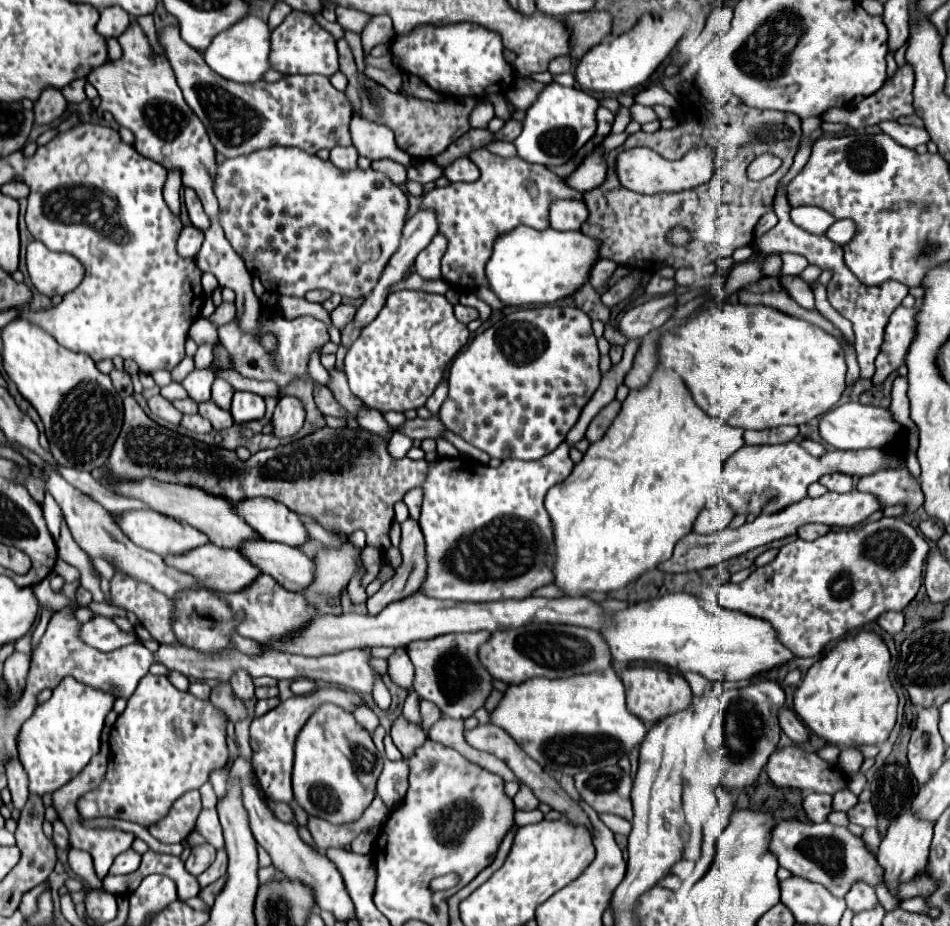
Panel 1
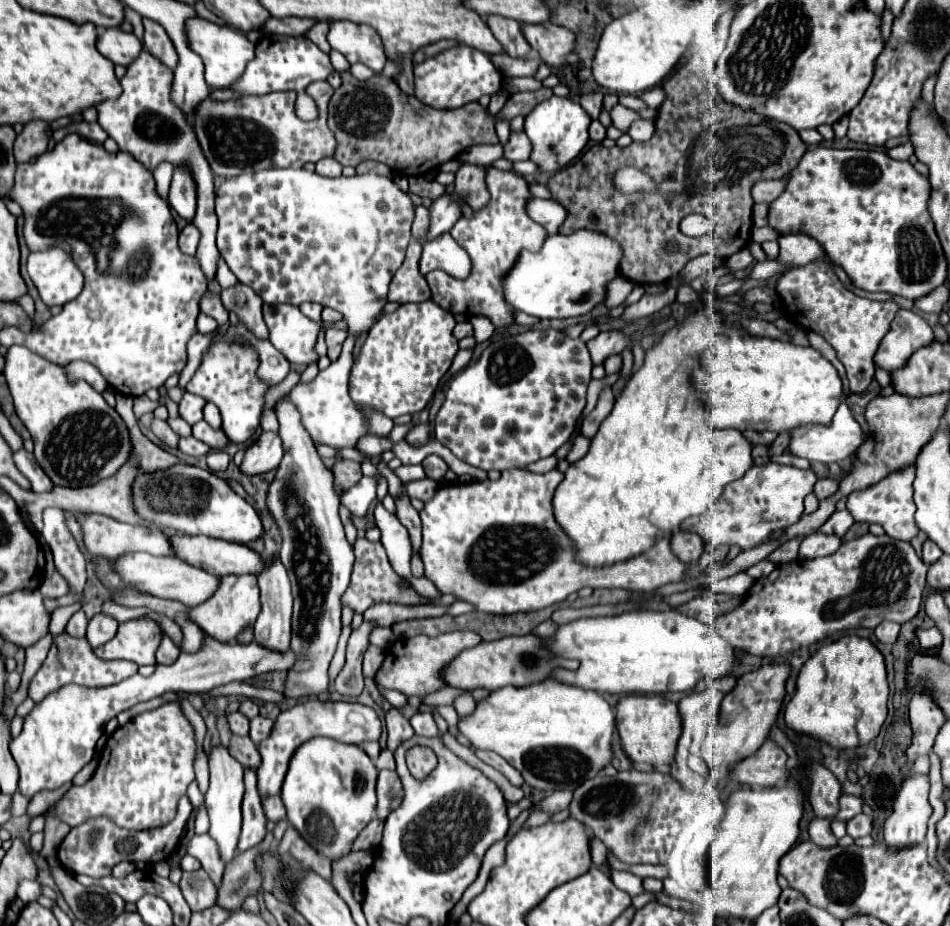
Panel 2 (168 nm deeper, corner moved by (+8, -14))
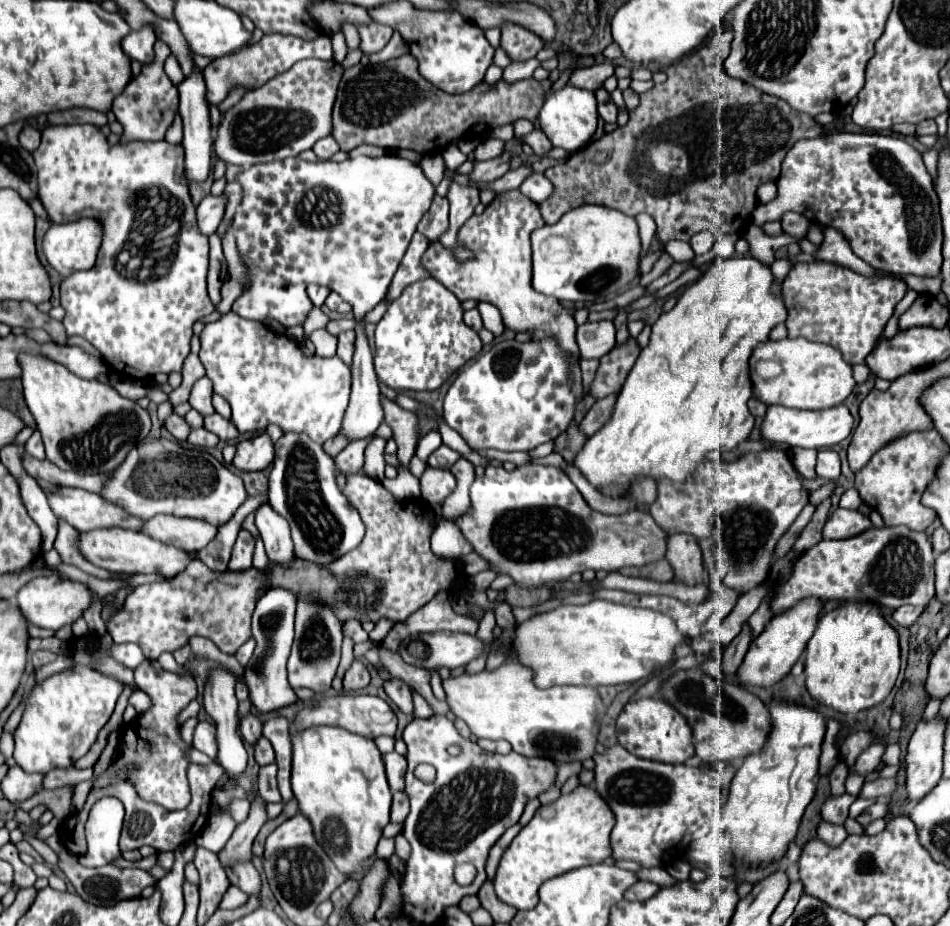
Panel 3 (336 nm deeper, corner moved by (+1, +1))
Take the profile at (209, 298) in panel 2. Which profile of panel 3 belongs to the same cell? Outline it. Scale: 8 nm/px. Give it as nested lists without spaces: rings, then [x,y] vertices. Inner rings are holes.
[[[233,312],[221,316],[217,322],[205,324],[199,338],[199,358],[205,366],[207,378],[213,382],[213,390],[231,404],[231,420],[239,432],[257,432],[265,430],[269,424],[277,424],[283,434],[303,432],[319,444],[337,436],[351,394],[351,372],[343,364],[343,360],[339,360],[339,356],[305,356],[299,344],[287,338],[283,332],[273,332],[263,322],[245,320]]]

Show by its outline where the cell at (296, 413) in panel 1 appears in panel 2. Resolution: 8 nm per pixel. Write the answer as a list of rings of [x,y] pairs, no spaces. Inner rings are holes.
[[[262,433],[254,445],[246,449],[246,457],[240,465],[240,469],[248,475],[266,473],[270,469],[276,469],[280,465],[280,459],[284,457],[284,447],[280,433]]]

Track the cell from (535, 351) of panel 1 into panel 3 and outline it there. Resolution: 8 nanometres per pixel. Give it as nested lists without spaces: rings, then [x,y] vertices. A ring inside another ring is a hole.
[[[499,340],[475,362],[471,362],[457,374],[455,382],[451,384],[445,396],[443,418],[475,450],[495,448],[505,452],[511,450],[527,452],[543,442],[555,440],[573,420],[575,406],[577,402],[571,392],[569,366],[563,352],[557,348],[553,340],[523,342],[523,344],[515,340]]]

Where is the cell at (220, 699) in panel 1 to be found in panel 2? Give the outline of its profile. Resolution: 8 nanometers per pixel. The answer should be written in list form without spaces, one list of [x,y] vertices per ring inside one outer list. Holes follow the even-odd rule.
[[[232,733],[230,743],[228,743],[228,751],[230,751],[230,755],[232,755],[236,761],[240,761],[240,763],[246,765],[246,767],[256,769],[256,767],[260,765],[258,749],[256,749],[256,745],[252,743],[250,737],[242,737],[242,735]]]

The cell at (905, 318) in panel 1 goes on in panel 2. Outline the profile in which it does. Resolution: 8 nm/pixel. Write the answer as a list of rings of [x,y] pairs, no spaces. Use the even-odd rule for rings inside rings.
[[[900,309],[888,335],[880,341],[880,347],[874,355],[874,365],[892,373],[904,367],[914,351],[926,347],[934,341],[930,325],[914,311]]]

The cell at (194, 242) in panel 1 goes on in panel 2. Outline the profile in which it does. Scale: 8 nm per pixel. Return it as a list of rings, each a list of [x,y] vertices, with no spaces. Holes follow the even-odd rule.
[[[188,223],[188,225],[182,229],[182,233],[180,233],[180,241],[178,241],[180,251],[186,253],[186,255],[194,255],[194,253],[196,253],[196,247],[198,247],[198,241],[200,241],[198,229],[196,229],[192,223]]]

